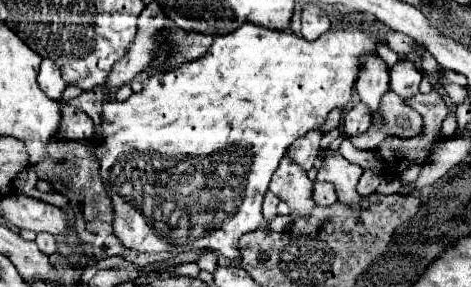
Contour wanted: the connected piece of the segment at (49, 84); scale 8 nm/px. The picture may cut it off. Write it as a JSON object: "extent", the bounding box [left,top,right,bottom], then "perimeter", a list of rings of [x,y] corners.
{"extent":[37,58,67,102],"perimeter":[[[45,58],[41,62],[41,70],[39,70],[39,78],[37,78],[41,90],[51,98],[51,100],[57,100],[57,102],[63,102],[61,100],[61,94],[63,90],[67,88],[67,84],[61,80],[61,74],[59,74],[59,68],[55,62],[51,62],[49,58]]]}

